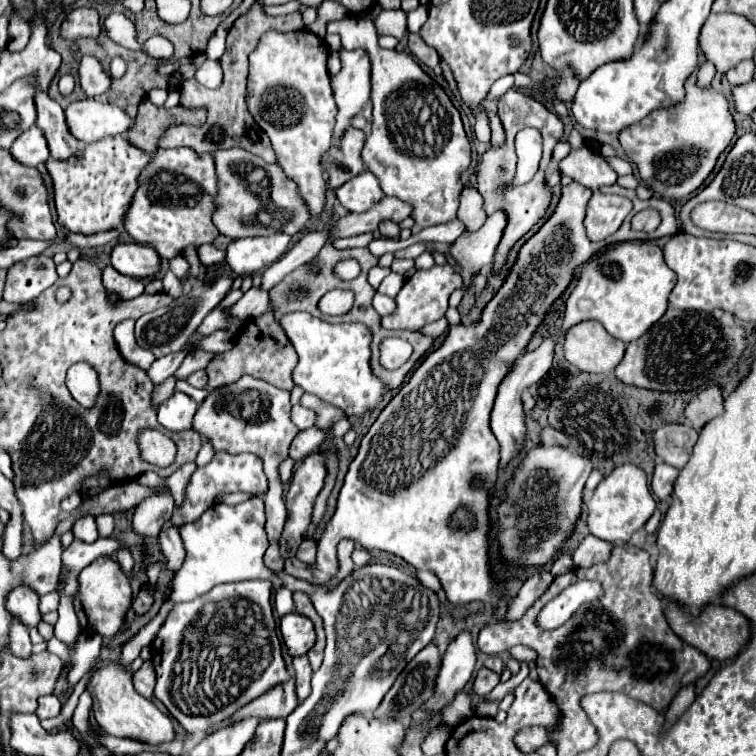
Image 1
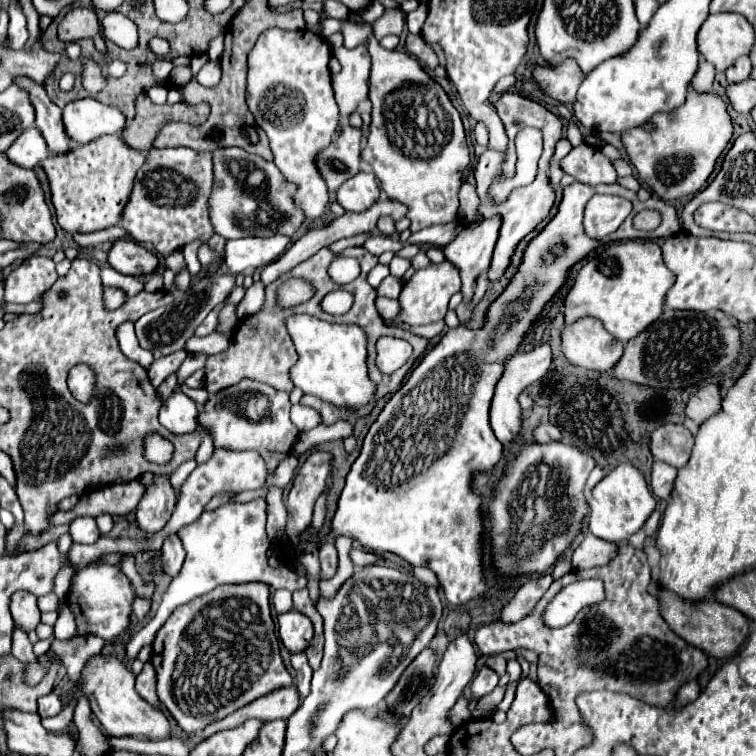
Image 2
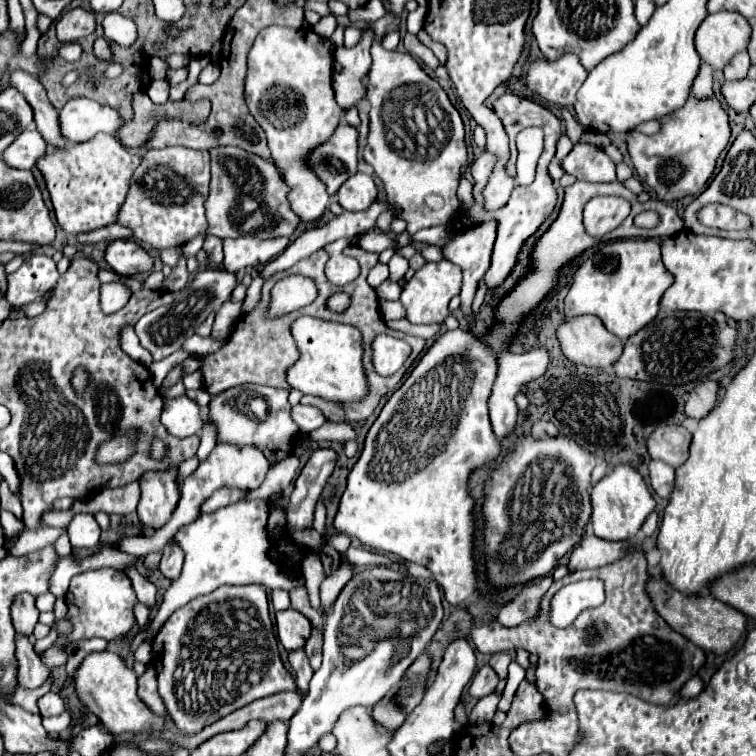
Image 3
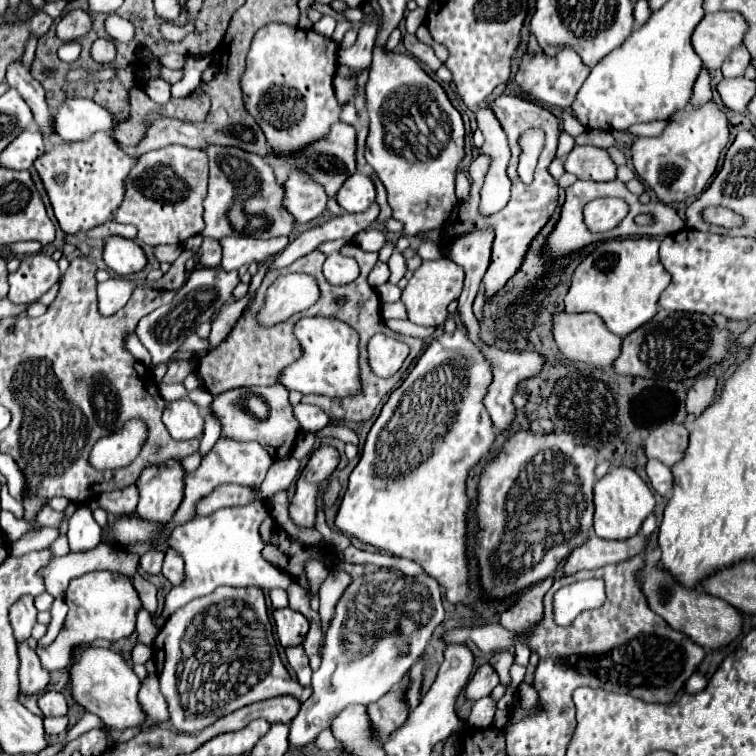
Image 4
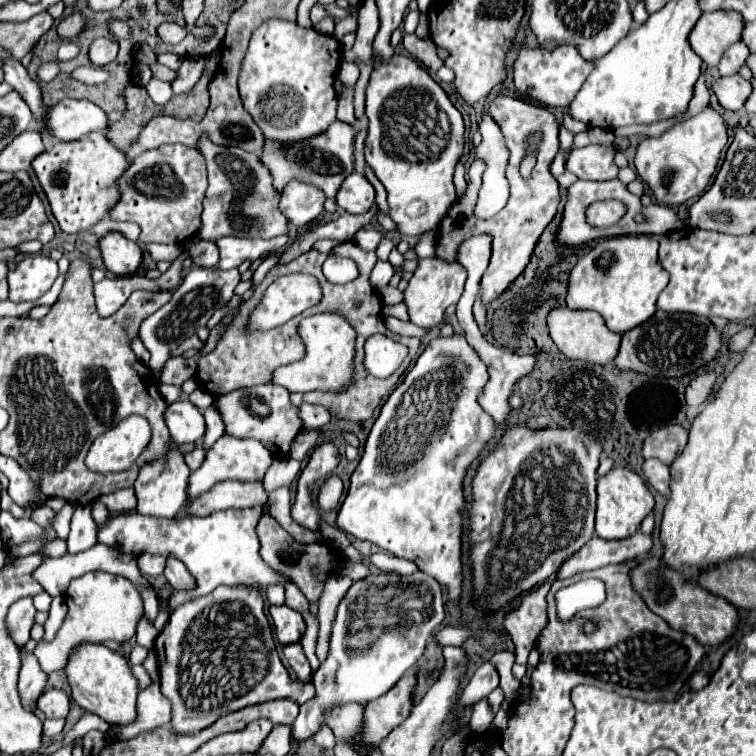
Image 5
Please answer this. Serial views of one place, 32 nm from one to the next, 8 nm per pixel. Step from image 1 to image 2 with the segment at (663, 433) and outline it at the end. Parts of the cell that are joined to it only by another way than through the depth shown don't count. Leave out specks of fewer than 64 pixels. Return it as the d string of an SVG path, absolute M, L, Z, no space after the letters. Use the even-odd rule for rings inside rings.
M664 424L652 434L652 454L674 468L682 468L692 452L694 436L682 424Z

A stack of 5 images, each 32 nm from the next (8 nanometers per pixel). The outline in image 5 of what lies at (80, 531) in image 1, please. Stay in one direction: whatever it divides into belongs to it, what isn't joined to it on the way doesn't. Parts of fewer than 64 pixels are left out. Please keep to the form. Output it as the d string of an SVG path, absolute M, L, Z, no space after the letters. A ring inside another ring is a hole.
M78 506L72 516L72 522L70 522L68 553L76 554L96 546L96 540L98 540L96 534L98 534L98 524L92 518L92 508Z

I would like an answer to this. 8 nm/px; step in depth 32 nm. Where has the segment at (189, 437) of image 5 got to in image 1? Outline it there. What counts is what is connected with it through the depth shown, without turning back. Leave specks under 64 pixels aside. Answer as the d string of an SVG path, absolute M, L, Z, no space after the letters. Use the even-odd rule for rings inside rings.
M176 390L164 404L160 404L158 422L168 430L190 430L196 408L198 404L190 396Z

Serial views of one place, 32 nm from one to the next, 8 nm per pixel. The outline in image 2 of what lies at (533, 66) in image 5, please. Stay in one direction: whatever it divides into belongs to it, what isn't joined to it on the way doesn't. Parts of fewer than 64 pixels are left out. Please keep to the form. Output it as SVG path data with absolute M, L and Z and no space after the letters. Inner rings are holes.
M564 60L564 64L560 66L534 70L534 80L554 100L572 104L576 100L576 92L580 82L584 80L584 74L580 72L580 68L576 68L576 64L572 64L572 60Z

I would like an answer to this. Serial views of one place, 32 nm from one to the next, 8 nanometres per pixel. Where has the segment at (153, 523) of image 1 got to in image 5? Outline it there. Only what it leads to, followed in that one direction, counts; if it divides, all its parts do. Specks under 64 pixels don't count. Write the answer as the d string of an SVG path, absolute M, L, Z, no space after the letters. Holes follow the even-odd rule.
M172 452L172 456L164 460L164 464L146 464L140 470L140 476L134 484L136 496L138 496L136 512L142 516L154 516L154 518L174 518L186 500L188 474L190 470L184 464L184 456L178 452Z

